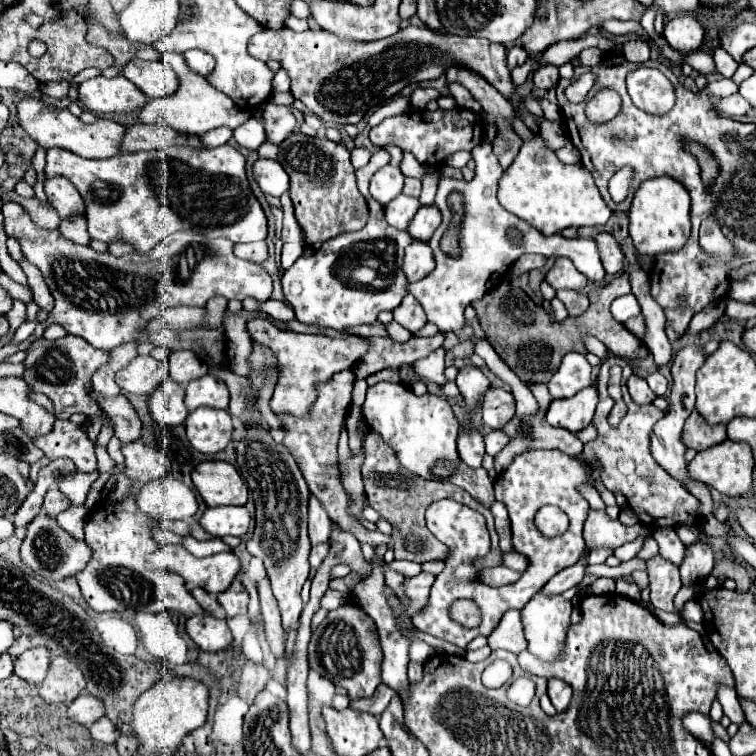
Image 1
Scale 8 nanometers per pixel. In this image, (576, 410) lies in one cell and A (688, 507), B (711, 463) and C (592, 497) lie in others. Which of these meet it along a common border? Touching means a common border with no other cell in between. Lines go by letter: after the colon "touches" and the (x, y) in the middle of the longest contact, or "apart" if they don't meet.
A: touches (596, 404)
B: apart
C: apart

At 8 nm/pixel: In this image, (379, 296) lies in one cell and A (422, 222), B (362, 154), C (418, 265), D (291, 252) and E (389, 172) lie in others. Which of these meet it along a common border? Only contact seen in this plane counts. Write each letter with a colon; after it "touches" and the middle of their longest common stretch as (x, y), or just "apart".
A: touches (409, 234)
B: touches (366, 164)
C: touches (402, 262)
D: touches (297, 259)
E: touches (369, 183)

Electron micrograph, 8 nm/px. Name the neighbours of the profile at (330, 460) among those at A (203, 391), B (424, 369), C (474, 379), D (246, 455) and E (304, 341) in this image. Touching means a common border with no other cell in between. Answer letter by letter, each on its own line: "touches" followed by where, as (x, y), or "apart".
A: apart
B: apart
C: apart
D: touches (298, 466)
E: touches (316, 396)

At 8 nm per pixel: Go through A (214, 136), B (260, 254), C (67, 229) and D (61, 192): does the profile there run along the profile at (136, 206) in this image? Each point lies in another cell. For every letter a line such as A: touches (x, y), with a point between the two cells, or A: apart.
A: touches (216, 146)
B: touches (250, 241)
C: touches (87, 227)
D: touches (74, 187)

